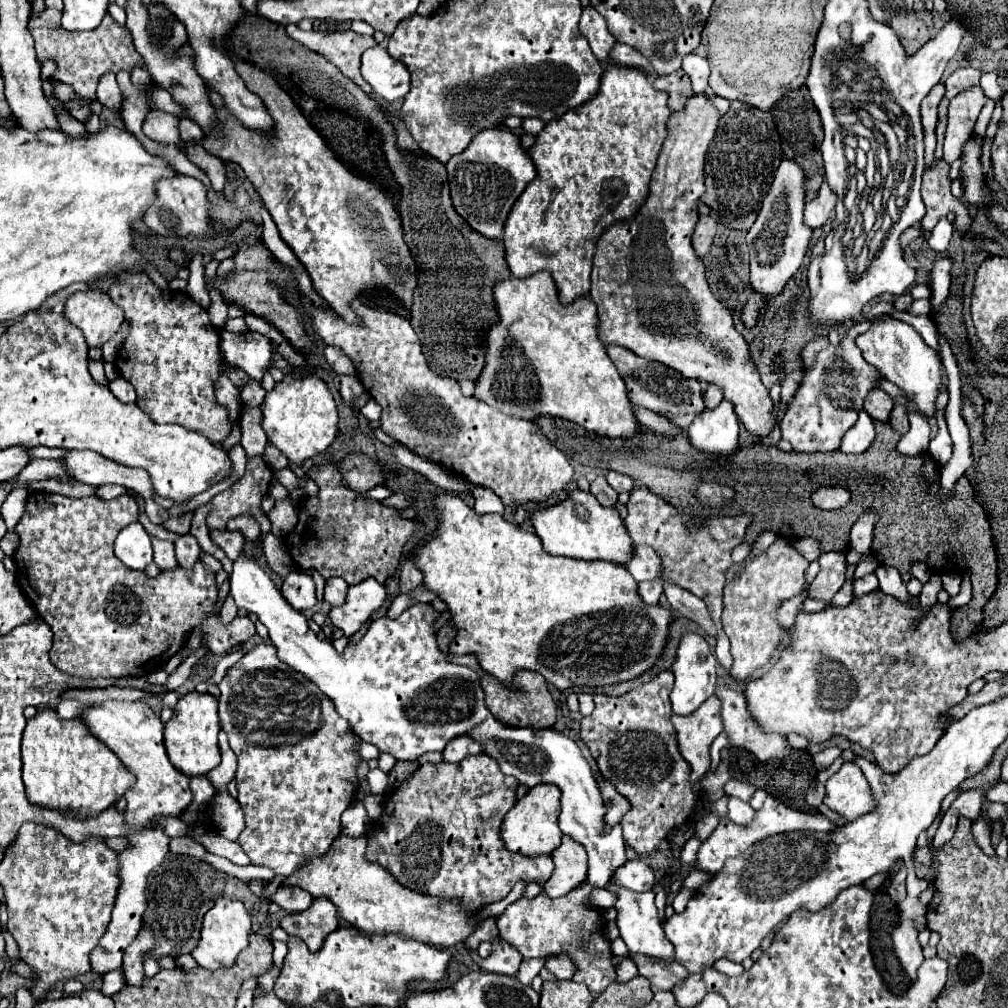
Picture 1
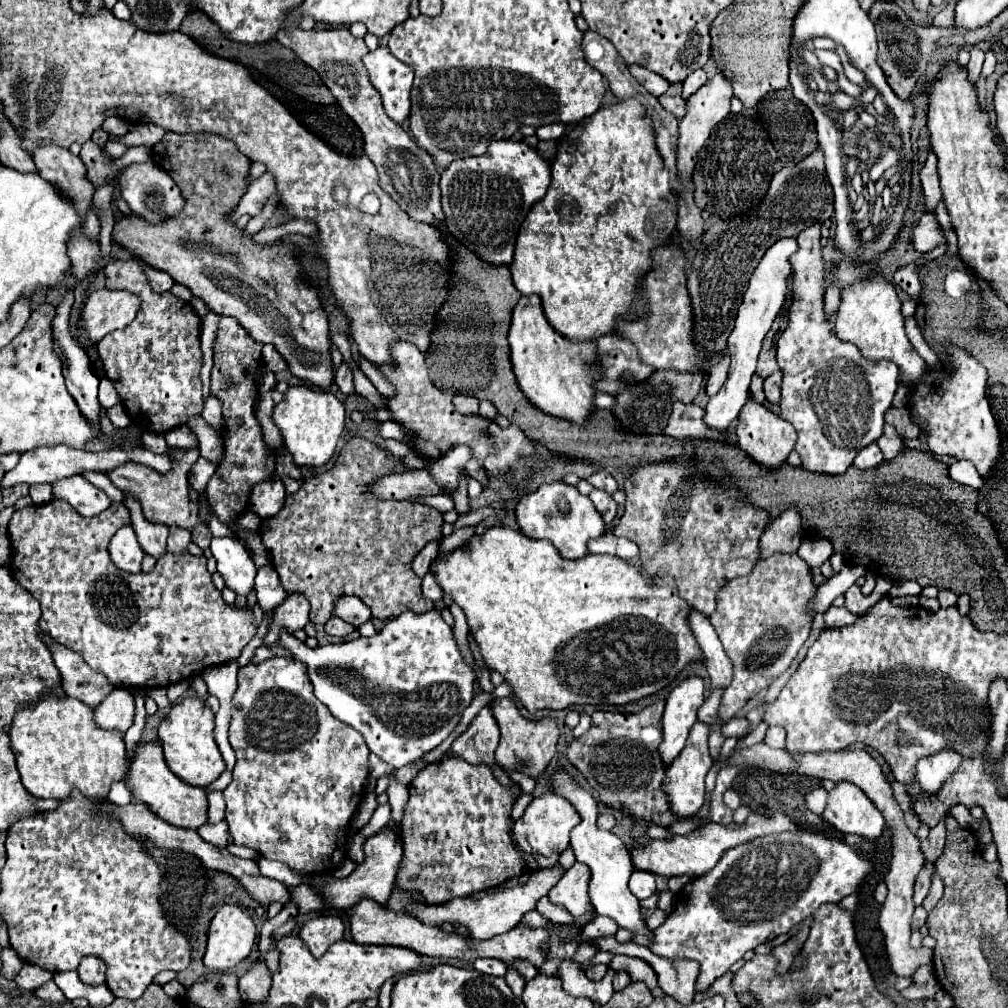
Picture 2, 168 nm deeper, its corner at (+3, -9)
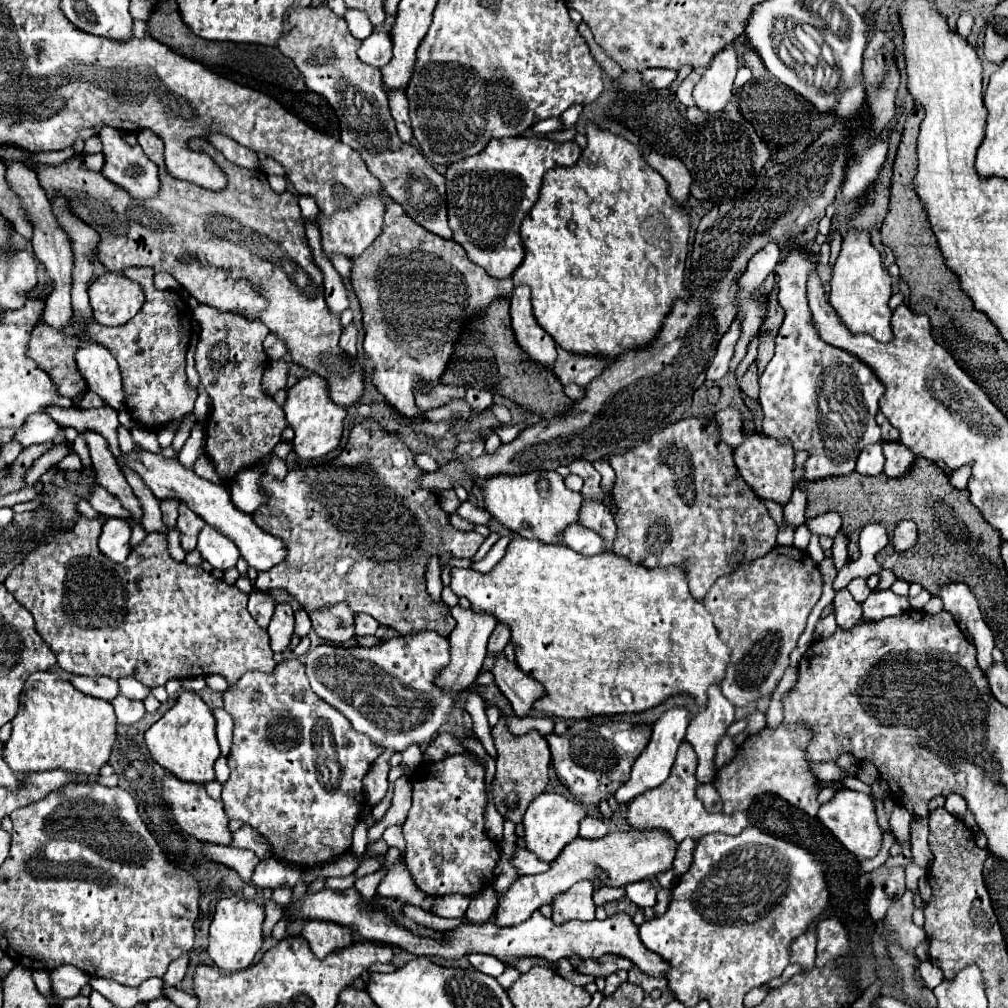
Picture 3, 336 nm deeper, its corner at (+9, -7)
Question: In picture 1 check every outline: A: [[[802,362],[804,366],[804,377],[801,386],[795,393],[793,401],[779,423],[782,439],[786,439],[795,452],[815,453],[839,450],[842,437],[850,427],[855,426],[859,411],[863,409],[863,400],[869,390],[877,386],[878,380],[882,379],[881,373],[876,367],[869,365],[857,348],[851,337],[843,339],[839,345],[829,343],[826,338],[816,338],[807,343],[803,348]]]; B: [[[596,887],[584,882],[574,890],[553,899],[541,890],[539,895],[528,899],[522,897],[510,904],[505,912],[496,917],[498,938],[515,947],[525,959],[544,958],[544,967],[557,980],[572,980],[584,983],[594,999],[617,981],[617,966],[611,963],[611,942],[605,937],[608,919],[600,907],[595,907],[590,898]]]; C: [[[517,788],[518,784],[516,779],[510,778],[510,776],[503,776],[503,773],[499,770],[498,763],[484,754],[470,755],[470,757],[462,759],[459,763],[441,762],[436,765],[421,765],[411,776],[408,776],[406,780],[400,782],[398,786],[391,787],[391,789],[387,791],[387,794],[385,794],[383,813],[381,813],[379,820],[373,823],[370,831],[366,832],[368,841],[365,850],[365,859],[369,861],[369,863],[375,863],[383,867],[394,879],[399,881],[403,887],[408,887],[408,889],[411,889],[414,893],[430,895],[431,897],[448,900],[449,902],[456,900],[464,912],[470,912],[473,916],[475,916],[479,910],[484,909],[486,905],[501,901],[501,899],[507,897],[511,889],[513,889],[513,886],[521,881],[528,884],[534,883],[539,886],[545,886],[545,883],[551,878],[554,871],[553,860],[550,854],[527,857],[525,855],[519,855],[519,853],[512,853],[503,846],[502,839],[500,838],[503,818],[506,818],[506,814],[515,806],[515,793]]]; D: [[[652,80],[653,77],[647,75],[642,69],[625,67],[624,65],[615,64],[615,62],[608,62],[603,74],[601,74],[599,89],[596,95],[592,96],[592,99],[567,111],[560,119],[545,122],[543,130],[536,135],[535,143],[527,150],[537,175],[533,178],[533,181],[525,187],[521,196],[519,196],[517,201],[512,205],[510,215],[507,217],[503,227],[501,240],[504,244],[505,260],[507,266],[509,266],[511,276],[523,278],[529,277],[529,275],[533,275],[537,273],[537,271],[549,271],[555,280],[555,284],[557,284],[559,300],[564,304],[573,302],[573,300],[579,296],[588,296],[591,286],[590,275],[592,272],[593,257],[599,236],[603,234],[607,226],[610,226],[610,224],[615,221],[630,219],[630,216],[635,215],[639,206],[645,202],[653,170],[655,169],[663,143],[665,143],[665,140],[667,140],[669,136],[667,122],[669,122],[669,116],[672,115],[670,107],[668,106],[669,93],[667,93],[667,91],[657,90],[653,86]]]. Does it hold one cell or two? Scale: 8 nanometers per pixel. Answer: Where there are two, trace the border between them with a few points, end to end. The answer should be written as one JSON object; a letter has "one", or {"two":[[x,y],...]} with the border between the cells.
{"A":"one","B":{"two":[[544,958],[555,954],[565,955],[574,967],[572,979]]},"C":"one","D":"one"}

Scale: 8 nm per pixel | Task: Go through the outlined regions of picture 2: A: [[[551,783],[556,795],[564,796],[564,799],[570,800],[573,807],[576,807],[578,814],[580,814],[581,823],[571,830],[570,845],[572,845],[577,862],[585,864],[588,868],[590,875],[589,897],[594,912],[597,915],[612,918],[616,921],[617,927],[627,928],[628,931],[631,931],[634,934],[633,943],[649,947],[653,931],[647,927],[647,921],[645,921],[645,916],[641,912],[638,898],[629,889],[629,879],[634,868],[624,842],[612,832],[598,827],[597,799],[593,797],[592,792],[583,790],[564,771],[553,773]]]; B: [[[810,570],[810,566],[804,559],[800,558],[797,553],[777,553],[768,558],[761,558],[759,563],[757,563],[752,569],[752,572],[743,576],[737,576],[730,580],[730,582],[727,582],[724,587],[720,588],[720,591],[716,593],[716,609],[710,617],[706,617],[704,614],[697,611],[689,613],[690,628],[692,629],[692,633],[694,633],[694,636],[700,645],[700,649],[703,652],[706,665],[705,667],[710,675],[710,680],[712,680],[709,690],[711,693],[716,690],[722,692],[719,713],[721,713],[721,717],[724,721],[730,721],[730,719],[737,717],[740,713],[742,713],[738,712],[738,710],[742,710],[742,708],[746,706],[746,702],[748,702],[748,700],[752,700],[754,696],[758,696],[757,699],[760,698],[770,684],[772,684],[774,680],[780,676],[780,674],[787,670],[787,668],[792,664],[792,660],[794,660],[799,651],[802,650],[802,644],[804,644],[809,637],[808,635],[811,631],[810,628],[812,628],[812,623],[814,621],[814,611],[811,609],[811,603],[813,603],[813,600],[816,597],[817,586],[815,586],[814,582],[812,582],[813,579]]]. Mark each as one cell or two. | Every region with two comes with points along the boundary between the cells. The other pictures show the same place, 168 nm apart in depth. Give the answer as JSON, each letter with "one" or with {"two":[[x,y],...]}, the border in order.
{"A":"one","B":{"two":[[708,617],[707,620],[717,633],[721,646],[732,666],[732,678],[722,692]]}}

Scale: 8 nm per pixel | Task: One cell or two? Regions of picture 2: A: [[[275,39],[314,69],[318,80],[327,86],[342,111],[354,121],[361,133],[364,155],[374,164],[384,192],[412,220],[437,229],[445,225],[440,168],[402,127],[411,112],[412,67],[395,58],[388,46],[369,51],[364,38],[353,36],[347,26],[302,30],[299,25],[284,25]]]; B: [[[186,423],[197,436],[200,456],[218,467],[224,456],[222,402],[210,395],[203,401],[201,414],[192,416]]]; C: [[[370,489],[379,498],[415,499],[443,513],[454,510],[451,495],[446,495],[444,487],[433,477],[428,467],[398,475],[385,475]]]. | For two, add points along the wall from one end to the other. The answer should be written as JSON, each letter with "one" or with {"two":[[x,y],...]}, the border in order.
{"A":{"two":[[368,50],[361,58],[367,69],[368,79],[379,93],[385,113],[401,125]]},"B":{"two":[[201,414],[210,425],[220,435]]},"C":{"two":[[444,493],[420,496],[416,500]]}}

